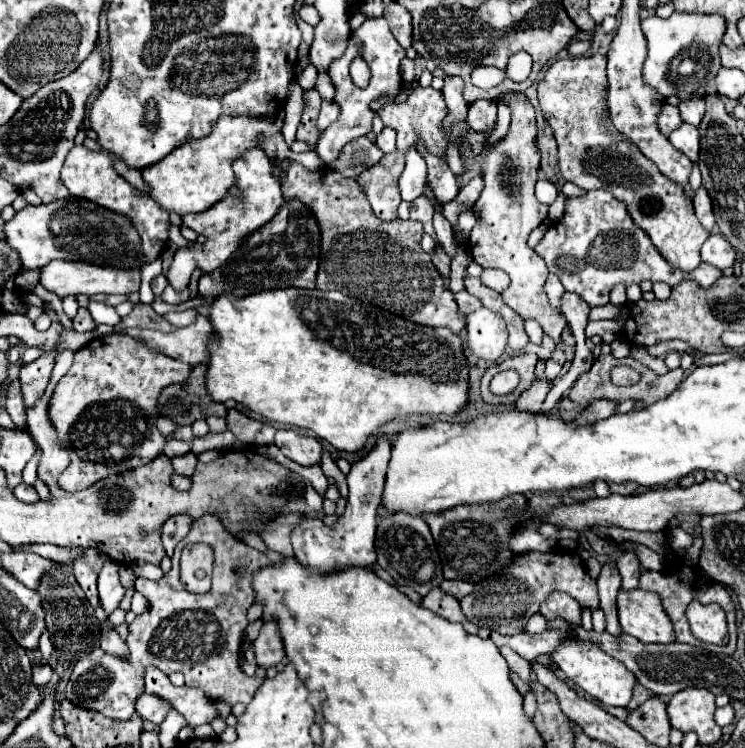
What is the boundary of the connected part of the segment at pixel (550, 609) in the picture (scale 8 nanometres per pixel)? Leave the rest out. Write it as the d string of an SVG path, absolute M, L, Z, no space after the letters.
M552 592L552 594L548 596L548 600L542 604L540 614L542 614L546 620L564 618L566 622L570 622L570 624L574 624L574 626L580 626L580 624L582 624L582 618L580 618L582 608L580 608L580 604L578 604L572 596L564 594L564 592Z

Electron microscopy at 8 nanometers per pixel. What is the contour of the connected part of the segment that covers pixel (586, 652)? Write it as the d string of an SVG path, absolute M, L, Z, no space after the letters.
M566 638L562 640L562 644L558 646L556 652L552 652L550 656L558 668L562 672L566 672L568 678L572 678L588 696L600 700L604 706L620 706L620 708L626 708L630 698L632 698L632 692L634 692L634 686L636 686L636 676L620 662L620 660L614 660L612 656L604 654L598 646L594 646L592 642L578 642L574 638Z

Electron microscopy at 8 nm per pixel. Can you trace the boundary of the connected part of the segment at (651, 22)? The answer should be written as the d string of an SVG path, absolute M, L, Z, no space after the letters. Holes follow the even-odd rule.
M674 12L670 18L650 16L642 22L642 32L648 40L648 56L644 62L644 80L654 90L658 90L658 94L662 94L664 98L674 96L678 90L688 90L688 94L690 94L694 88L710 86L714 76L718 74L718 70L722 68L722 64L718 60L718 48L722 44L722 36L726 32L726 20L722 20L722 16L718 16L718 14ZM682 52L688 52L690 58L696 62L696 70L690 76L682 76L674 70L672 60Z

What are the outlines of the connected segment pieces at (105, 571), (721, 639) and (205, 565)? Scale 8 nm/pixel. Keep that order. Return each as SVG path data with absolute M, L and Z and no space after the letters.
M108 560L98 576L98 592L100 592L100 604L104 606L106 614L118 608L122 596L124 596L124 586L118 580L118 564L114 560Z
M692 602L688 605L688 620L694 636L700 642L710 642L715 645L725 645L728 642L726 615L717 604L702 605Z
M202 546L202 562L186 562L182 568L182 582L190 592L208 592L212 580L214 552L210 546Z

